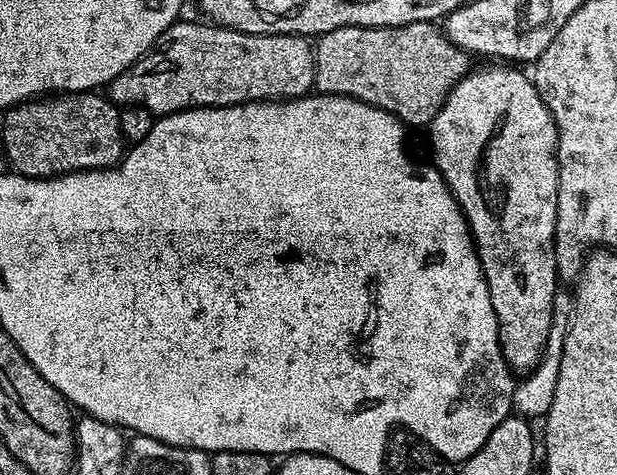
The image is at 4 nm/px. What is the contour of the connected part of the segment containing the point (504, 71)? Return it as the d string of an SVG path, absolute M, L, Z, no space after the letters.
M505 63L490 65L493 65L490 69L474 68L455 82L443 107L429 122L427 132L433 148L432 164L443 175L459 203L473 237L473 246L477 248L477 258L491 291L491 307L495 307L503 359L510 369L524 375L537 366L545 353L553 300L559 292L555 263L559 187L557 128L528 72L520 73L517 70L520 68Z

